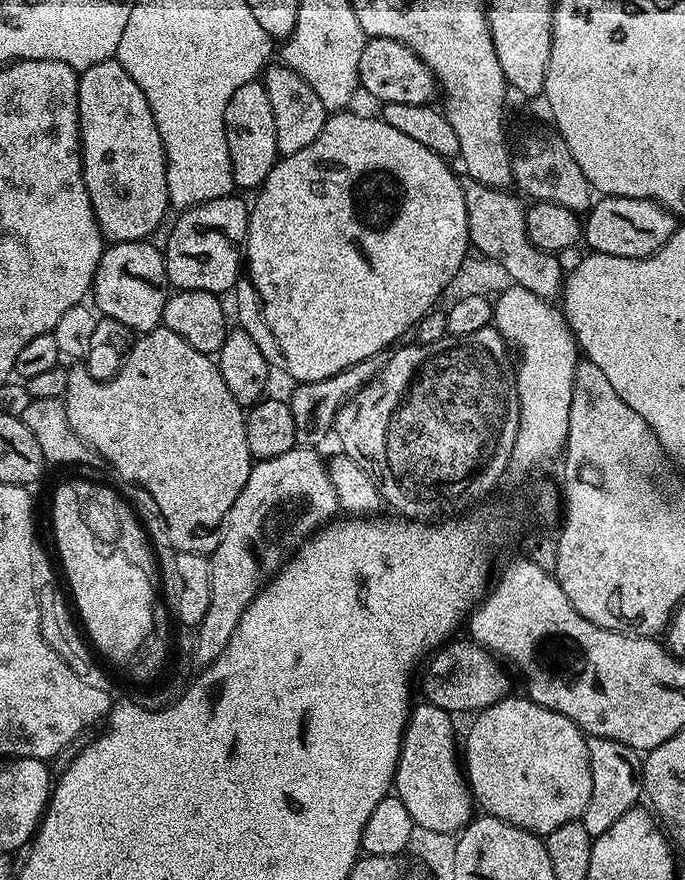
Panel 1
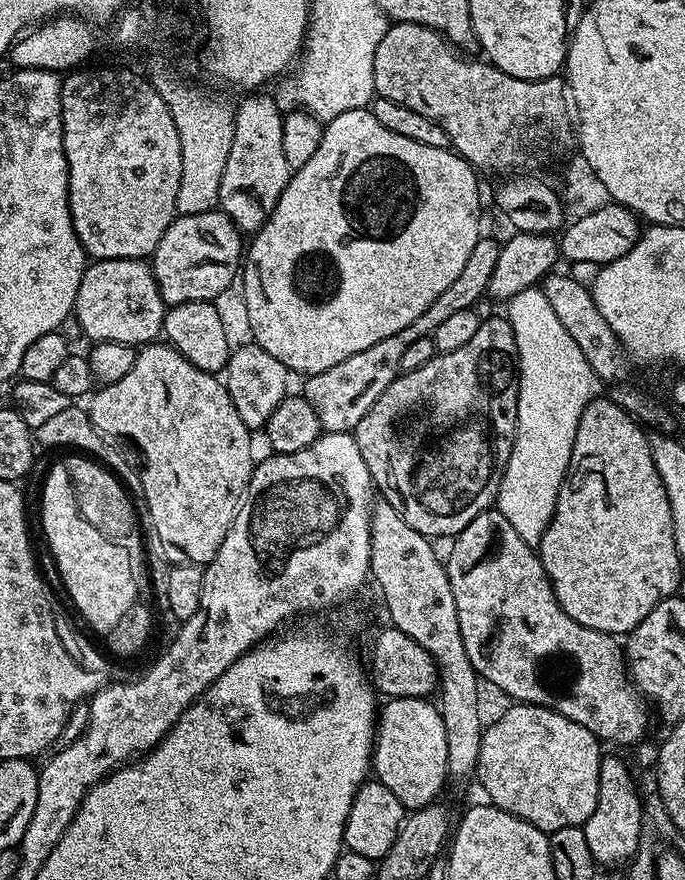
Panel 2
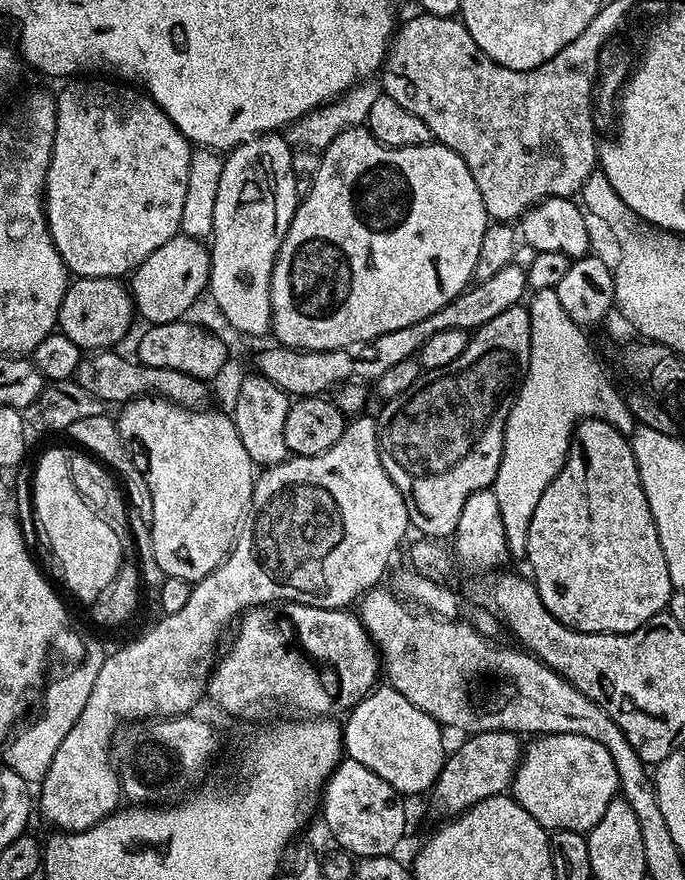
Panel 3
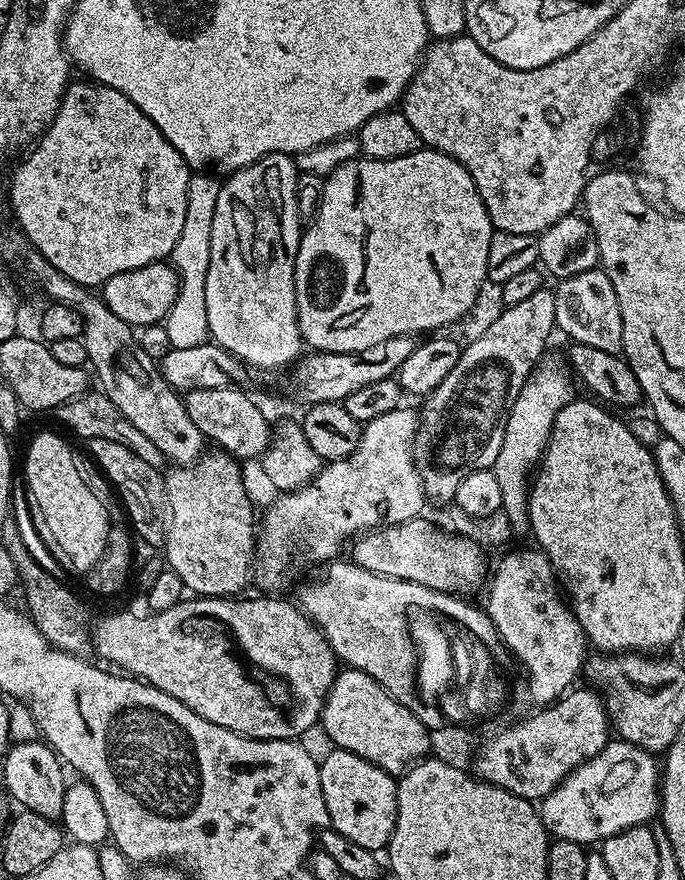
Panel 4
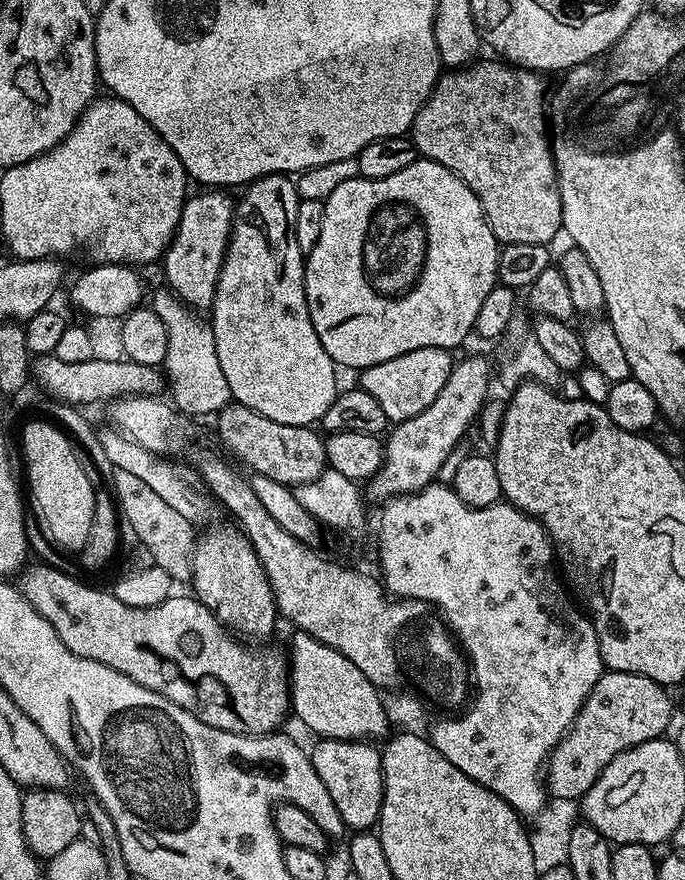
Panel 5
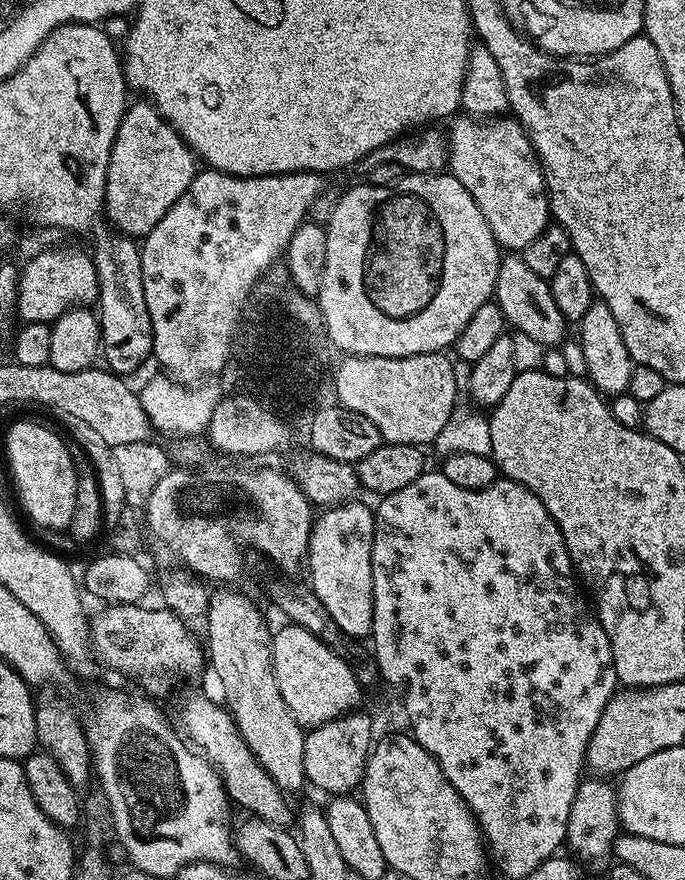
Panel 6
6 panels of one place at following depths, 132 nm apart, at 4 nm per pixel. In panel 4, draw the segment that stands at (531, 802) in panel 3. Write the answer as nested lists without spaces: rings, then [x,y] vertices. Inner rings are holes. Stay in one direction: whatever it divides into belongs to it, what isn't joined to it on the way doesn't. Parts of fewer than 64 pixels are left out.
[[[612,738],[602,751],[594,754],[594,758],[575,768],[549,796],[539,801],[538,811],[545,830],[555,839],[596,846],[622,830],[647,825],[648,819],[657,815],[661,799],[662,788],[658,783],[657,757],[647,752],[645,748],[627,744],[619,738]]]

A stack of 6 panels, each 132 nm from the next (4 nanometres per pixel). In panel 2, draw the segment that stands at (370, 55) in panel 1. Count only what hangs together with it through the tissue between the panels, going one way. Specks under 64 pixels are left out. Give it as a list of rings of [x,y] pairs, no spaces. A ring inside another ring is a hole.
[[[414,22],[389,23],[374,54],[376,96],[410,106],[410,110],[418,110],[418,114],[430,118],[430,122],[438,122],[438,126],[446,130],[456,155],[467,160],[480,174],[489,172],[499,178],[536,174],[541,171],[539,168],[548,168],[555,160],[563,161],[573,151],[574,112],[565,81],[559,75],[544,80],[514,78],[495,68],[487,59],[471,60],[460,52],[463,51],[451,44],[447,36],[430,26]]]

